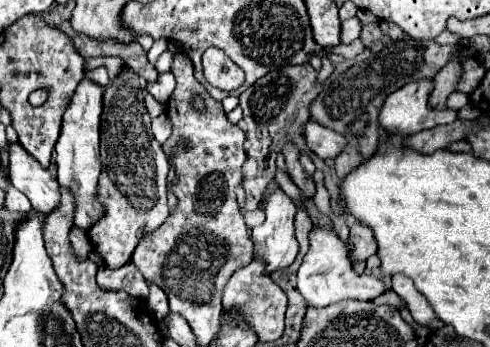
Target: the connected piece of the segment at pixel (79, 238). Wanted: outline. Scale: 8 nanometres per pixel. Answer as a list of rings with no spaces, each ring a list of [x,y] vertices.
[[[73,226],[71,234],[69,234],[69,240],[71,240],[71,246],[73,246],[75,254],[77,254],[81,260],[87,260],[87,254],[89,254],[89,250],[93,250],[93,246],[91,246],[91,242],[87,240],[85,232],[83,232],[83,230],[77,230],[77,228]]]

